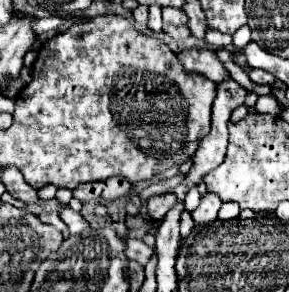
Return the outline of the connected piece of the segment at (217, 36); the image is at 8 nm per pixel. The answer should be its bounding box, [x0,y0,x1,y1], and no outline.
[205,28,231,47]

